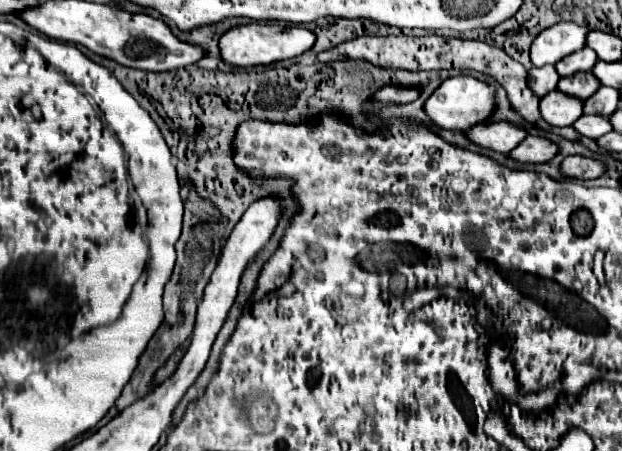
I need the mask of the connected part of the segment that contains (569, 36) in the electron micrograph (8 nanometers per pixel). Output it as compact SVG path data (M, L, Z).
M558 22L538 34L530 48L530 58L534 66L556 64L562 58L578 52L586 44L590 28L576 22Z

